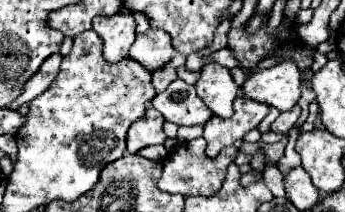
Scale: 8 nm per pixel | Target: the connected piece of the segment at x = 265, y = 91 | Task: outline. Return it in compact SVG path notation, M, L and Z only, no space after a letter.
M280 62L274 68L260 70L244 82L244 96L268 106L276 106L280 112L292 110L302 96L302 72L296 62Z

